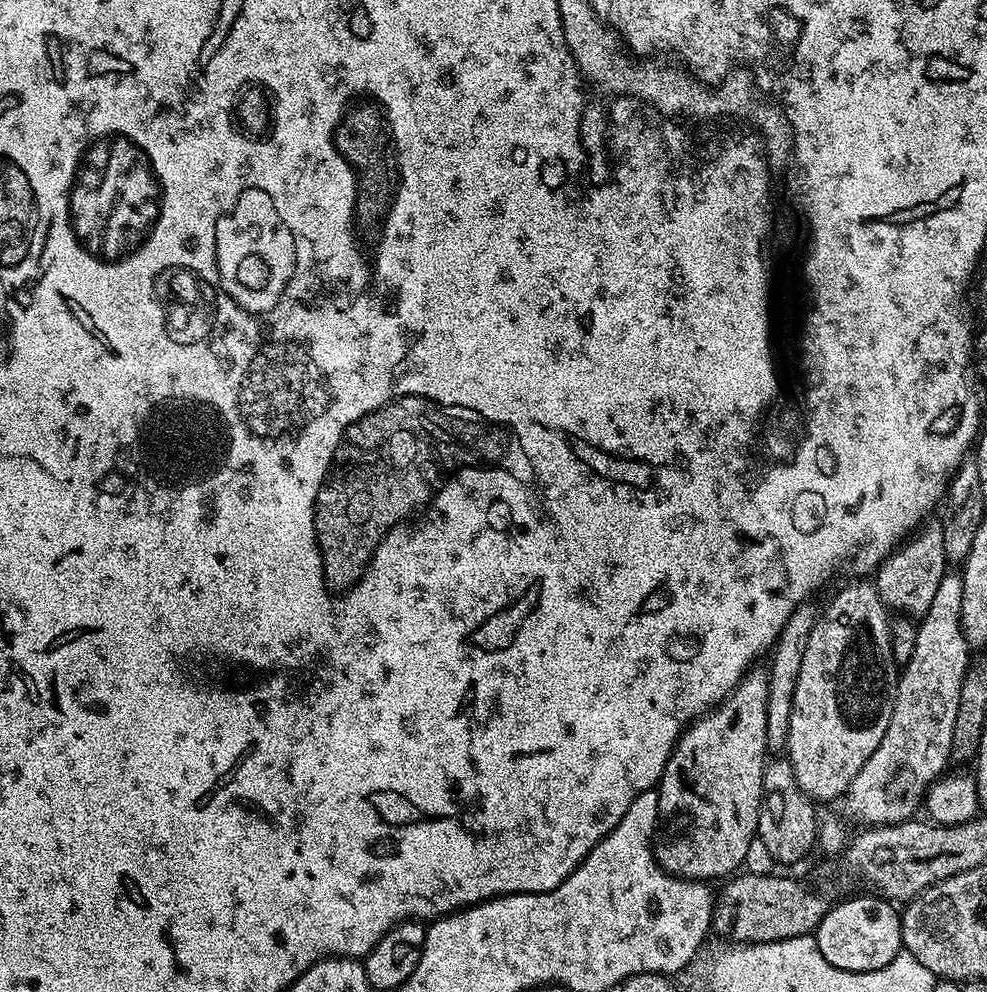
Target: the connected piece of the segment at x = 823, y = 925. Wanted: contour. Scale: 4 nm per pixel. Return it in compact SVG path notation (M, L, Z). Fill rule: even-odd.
M879 895L856 896L853 900L833 903L832 908L822 918L814 933L818 950L830 966L838 966L851 972L882 970L902 950L900 938L900 917L895 903Z

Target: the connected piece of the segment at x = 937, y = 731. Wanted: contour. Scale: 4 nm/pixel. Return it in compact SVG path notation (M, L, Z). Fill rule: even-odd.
M945 574L938 591L934 593L934 602L930 602L930 610L917 623L914 638L914 654L910 654L910 662L902 665L896 681L896 697L890 714L890 726L886 726L886 734L882 734L882 742L878 742L878 750L866 758L866 766L854 774L854 782L850 782L846 793L848 812L864 826L883 826L900 824L903 820L913 819L917 815L916 807L921 807L928 787L945 775L947 765L951 761L951 739L953 737L954 717L958 715L958 702L965 674L968 673L970 661L968 652L970 645L966 642L964 631L960 625L962 618L962 582L959 575Z

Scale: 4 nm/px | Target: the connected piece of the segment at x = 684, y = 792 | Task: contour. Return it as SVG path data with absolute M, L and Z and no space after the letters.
M749 670L725 700L689 723L662 770L658 785L661 813L681 812L692 823L685 836L655 849L656 861L671 876L723 881L743 865L750 842L757 839L758 814L764 797L764 752L769 747L766 738L768 673L756 671Z

